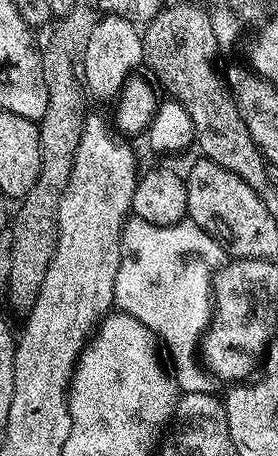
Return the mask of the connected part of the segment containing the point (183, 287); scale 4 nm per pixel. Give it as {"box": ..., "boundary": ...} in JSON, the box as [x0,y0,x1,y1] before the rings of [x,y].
{"box":[114,217,223,393],"boundary":[[[129,217],[121,229],[121,264],[119,273],[115,273],[114,304],[124,314],[143,321],[143,325],[147,325],[147,329],[151,329],[163,344],[164,350],[165,347],[169,350],[169,355],[173,358],[171,371],[182,392],[210,393],[214,390],[214,380],[199,362],[198,351],[211,318],[211,276],[215,271],[212,263],[220,255],[223,255],[221,244],[214,241],[206,231],[199,229],[199,225],[188,221],[176,223],[173,227],[160,227]]]}

